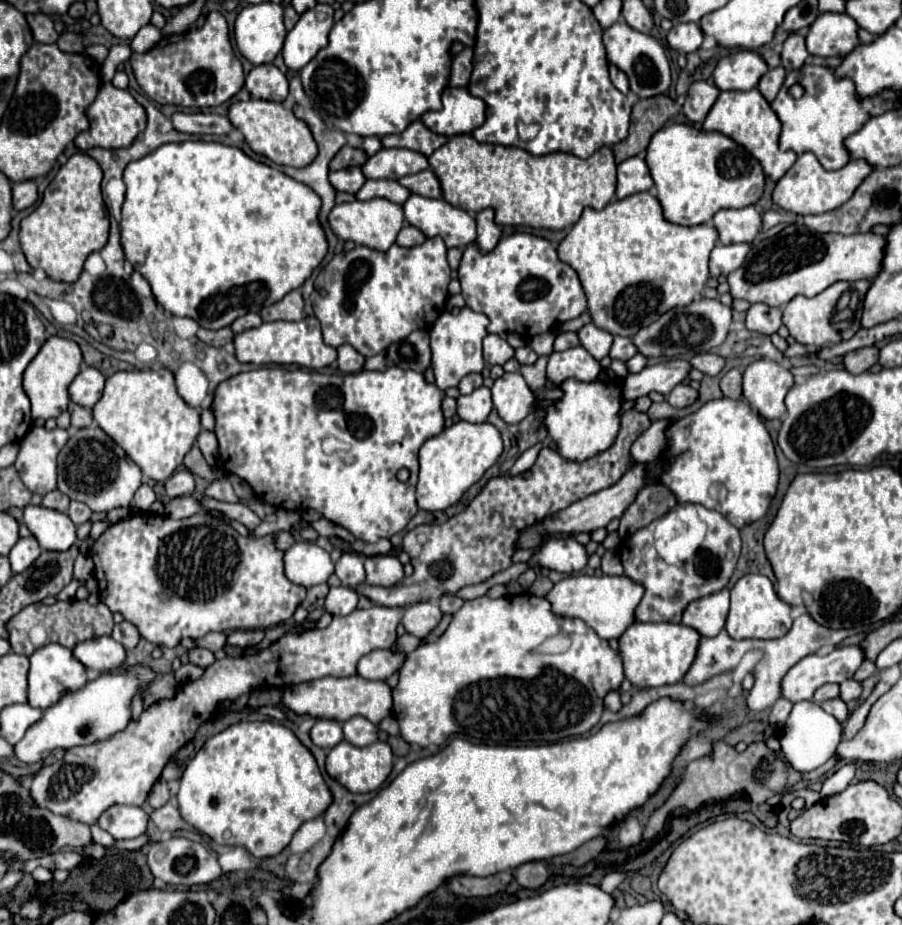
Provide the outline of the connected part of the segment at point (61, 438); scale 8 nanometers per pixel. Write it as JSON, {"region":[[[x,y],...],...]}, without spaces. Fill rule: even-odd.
{"region":[[[35,426],[26,433],[26,437],[20,441],[20,451],[18,451],[18,459],[14,463],[22,483],[38,495],[46,495],[50,491],[56,489],[56,457],[60,453],[60,449],[64,447],[64,443],[68,441],[68,431],[64,429],[52,429],[48,431],[44,426]]]}

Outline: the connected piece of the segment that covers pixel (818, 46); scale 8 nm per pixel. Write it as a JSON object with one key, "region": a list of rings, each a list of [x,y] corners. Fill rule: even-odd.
{"region":[[[820,13],[806,35],[810,55],[848,55],[856,45],[858,23],[846,13]]]}

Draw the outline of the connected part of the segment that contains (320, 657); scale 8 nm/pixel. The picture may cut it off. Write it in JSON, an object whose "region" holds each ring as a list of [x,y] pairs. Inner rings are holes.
{"region":[[[372,605],[368,609],[356,609],[350,615],[334,617],[332,623],[326,629],[310,629],[302,631],[298,635],[284,635],[276,643],[272,643],[268,649],[262,649],[260,653],[252,657],[226,657],[222,661],[214,661],[210,667],[206,667],[204,675],[196,681],[188,681],[186,685],[180,685],[174,699],[160,699],[152,703],[148,709],[140,713],[138,719],[130,719],[124,731],[114,733],[108,737],[108,741],[94,741],[92,745],[78,745],[76,749],[68,749],[64,757],[52,765],[46,765],[40,769],[40,773],[32,779],[30,793],[34,801],[42,807],[48,807],[52,813],[66,815],[74,821],[82,821],[86,825],[96,823],[102,811],[106,811],[114,803],[124,805],[136,805],[140,807],[152,785],[158,781],[162,769],[166,763],[182,749],[188,741],[194,739],[196,731],[220,709],[222,701],[234,701],[240,695],[246,695],[258,687],[264,685],[298,685],[304,681],[314,681],[320,677],[350,677],[354,675],[354,667],[360,661],[360,657],[368,655],[372,649],[390,649],[396,643],[396,627],[402,619],[400,607],[382,607]]]}

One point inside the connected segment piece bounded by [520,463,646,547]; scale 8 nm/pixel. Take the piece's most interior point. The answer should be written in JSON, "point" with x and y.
{"point":[597,510]}

